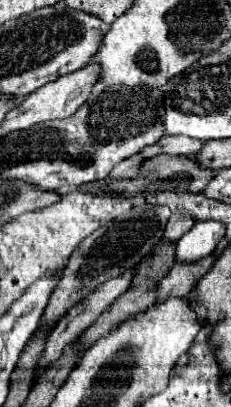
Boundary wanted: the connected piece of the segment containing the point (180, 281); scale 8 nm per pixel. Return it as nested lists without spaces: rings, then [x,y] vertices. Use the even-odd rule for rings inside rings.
[[[207,256],[197,262],[175,262],[169,274],[159,282],[157,302],[163,302],[171,296],[177,296],[177,298],[189,296],[195,284],[209,272],[213,262],[215,262],[215,256]]]

